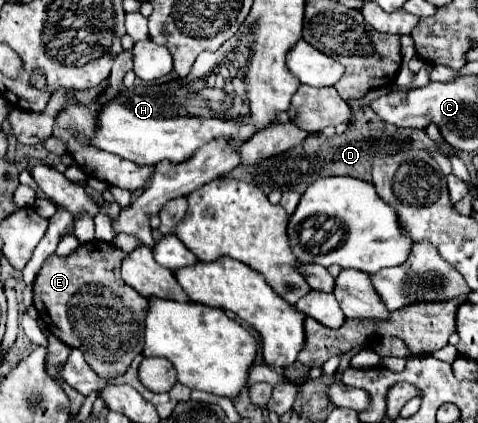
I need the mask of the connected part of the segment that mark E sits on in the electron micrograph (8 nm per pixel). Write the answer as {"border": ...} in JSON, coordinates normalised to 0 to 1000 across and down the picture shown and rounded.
{"border":[[[197,567],[167,577],[146,605],[100,605],[71,662],[71,723],[100,780],[138,818],[172,827],[180,856],[218,894],[259,884],[276,851],[301,827],[301,728],[310,714],[251,657],[259,610],[264,600],[238,577]]]}

